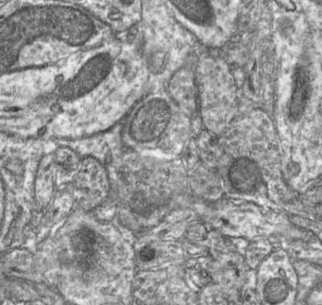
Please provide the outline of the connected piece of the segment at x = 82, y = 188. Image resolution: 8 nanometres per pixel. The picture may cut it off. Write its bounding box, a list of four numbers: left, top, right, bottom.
[72,157,110,211]

